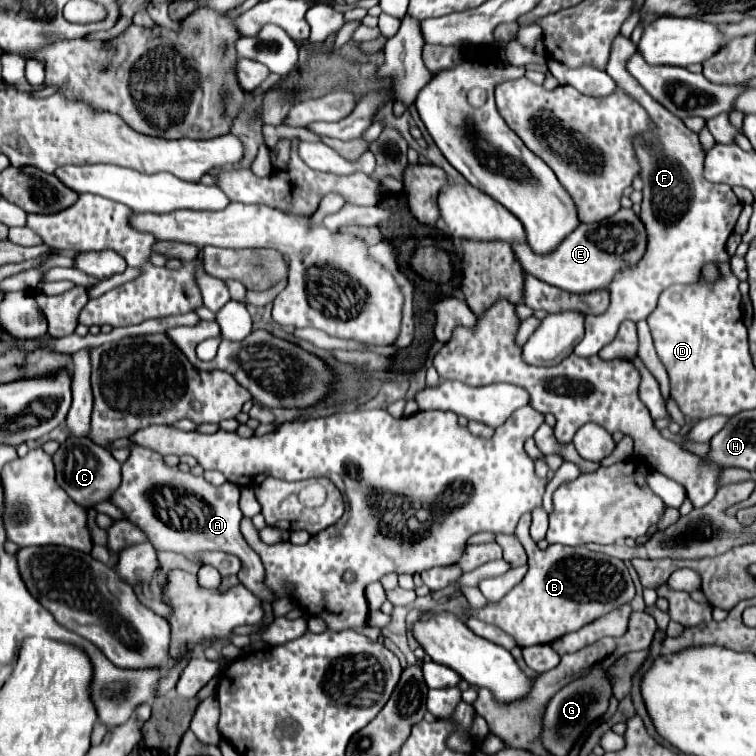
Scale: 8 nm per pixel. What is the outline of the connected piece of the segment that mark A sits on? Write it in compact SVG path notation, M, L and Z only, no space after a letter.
M129 443L129 449L131 455L123 463L121 489L111 497L111 503L123 509L127 519L139 525L161 551L175 551L189 559L195 559L195 553L199 551L223 551L237 555L243 563L239 581L261 601L277 601L277 595L265 585L265 569L259 555L247 545L239 531L239 521L243 519L239 509L239 487L233 483L213 487L203 477L183 473L177 467L167 467L163 457L151 449L135 443Z

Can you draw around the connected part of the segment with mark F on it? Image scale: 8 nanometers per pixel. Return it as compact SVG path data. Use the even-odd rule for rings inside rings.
M621 33L615 35L615 39L611 41L611 53L609 53L609 61L605 71L611 75L611 79L617 83L619 89L623 89L629 97L633 97L649 115L653 129L645 131L641 135L631 137L633 149L635 149L635 159L639 163L639 177L643 179L643 203L641 203L641 213L639 219L645 225L647 231L647 249L643 253L643 257L627 267L621 269L615 277L613 283L609 285L609 293L611 293L611 305L605 313L601 315L587 315L585 319L585 337L583 341L575 347L575 353L579 357L591 357L597 355L607 343L611 343L617 335L617 329L621 325L621 321L631 319L631 321L641 321L647 319L647 315L655 309L657 299L661 295L663 289L667 289L669 285L675 283L695 283L701 277L701 271L707 263L715 263L715 261L729 261L731 257L725 251L725 243L729 239L729 235L733 233L733 227L737 223L737 217L743 209L743 205L739 203L739 199L735 197L733 189L727 185L715 185L709 183L703 177L703 157L705 151L699 143L697 133L689 131L679 117L675 117L671 111L667 111L663 105L659 105L649 93L643 93L643 89L639 89L639 83L629 75L629 71L625 69L629 57L635 53L635 43L629 37L623 37Z

